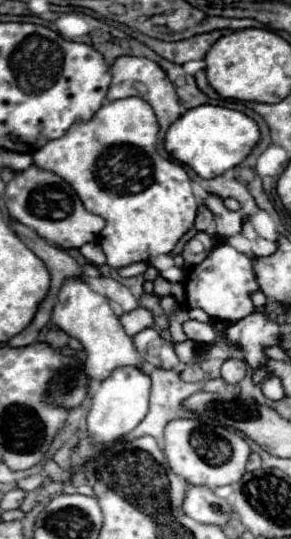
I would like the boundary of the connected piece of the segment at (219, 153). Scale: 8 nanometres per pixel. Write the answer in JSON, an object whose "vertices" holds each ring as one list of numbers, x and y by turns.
{"vertices":[[200,105,186,111,180,119,176,119,176,123,170,125,164,137,164,149,176,161,194,169,202,179,214,179,224,171,240,165,258,141,258,125,244,113,218,105]]}

